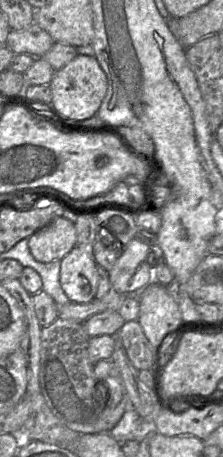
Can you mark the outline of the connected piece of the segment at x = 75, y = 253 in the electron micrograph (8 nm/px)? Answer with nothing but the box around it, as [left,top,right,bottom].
[60,245,99,303]

